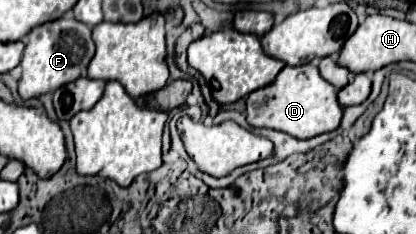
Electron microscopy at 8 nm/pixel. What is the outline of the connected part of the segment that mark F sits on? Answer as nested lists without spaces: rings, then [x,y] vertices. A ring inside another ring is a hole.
[[[62,17],[50,23],[44,23],[40,27],[34,27],[28,35],[28,45],[22,55],[22,77],[18,85],[18,93],[22,99],[40,97],[44,93],[56,91],[58,87],[78,79],[86,73],[88,63],[94,57],[94,39],[88,25]]]

